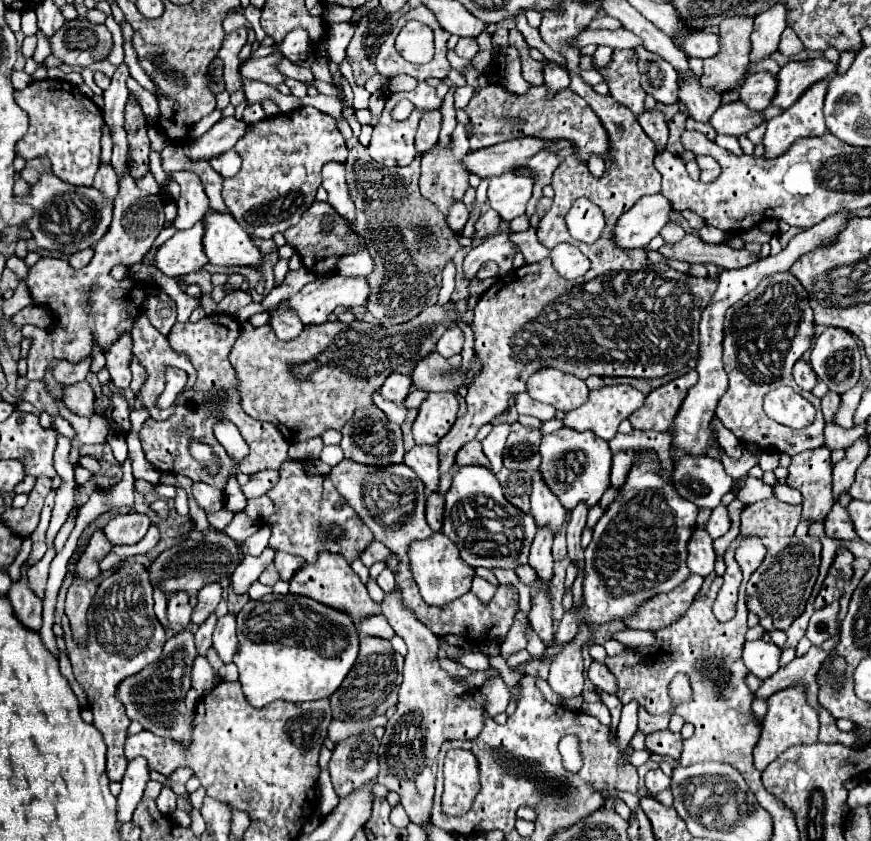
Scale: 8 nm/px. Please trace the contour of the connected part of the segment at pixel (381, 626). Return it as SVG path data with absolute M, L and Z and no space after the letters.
M384 614L380 616L366 616L364 620L358 622L358 632L360 636L380 636L380 638L392 638L392 626L388 624L388 620L384 620Z

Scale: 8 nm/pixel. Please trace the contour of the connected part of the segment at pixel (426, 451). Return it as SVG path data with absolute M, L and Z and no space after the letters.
M416 444L412 450L404 454L404 464L408 464L418 478L426 484L428 490L438 488L438 448L428 444Z

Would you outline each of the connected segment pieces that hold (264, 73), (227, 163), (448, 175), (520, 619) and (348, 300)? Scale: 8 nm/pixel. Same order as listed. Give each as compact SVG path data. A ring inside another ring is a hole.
M276 50L276 52L272 52L266 58L252 58L252 60L248 60L246 64L240 66L240 72L242 72L244 78L260 80L260 82L264 82L264 84L268 84L272 88L278 88L286 80L286 76L278 70L282 60L284 60L284 54L280 54Z
M228 150L228 152L224 152L222 156L216 156L216 158L210 160L210 166L212 166L222 178L232 178L232 176L236 176L238 170L240 170L240 164L242 164L242 160L240 160L240 156L238 156L234 150Z
M458 122L450 136L450 142L446 146L440 146L440 142L436 142L426 154L422 154L420 192L424 198L434 202L444 214L448 214L450 202L462 200L462 196L468 188L468 172L464 172L464 164L460 164L460 160L464 160L464 156L468 152L470 152L470 144L468 144L468 136L466 136L466 126Z
M520 610L506 640L500 644L500 656L506 660L508 656L520 652L522 648L526 648L526 638L524 638L524 630L526 630L526 624L528 624L528 618L526 614Z
M334 274L328 280L314 280L314 282L306 284L298 294L288 298L288 306L296 310L296 314L302 320L302 324L310 326L310 324L326 322L328 314L334 312L338 306L340 308L366 306L368 304L368 296L370 296L370 284L366 282L364 276L340 276L340 274Z

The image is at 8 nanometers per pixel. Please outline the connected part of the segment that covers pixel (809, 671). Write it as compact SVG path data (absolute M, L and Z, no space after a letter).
M838 634L832 636L830 640L826 640L824 644L820 646L812 646L808 650L808 654L800 656L800 658L794 658L790 664L786 664L784 668L780 668L774 676L766 678L762 682L762 686L758 688L756 692L756 698L760 700L766 700L768 696L772 696L774 692L782 690L782 688L788 688L788 684L808 684L808 696L810 700L814 702L816 694L818 694L818 688L816 688L816 680L814 680L814 674L818 672L822 660L836 648L836 640L838 640Z

